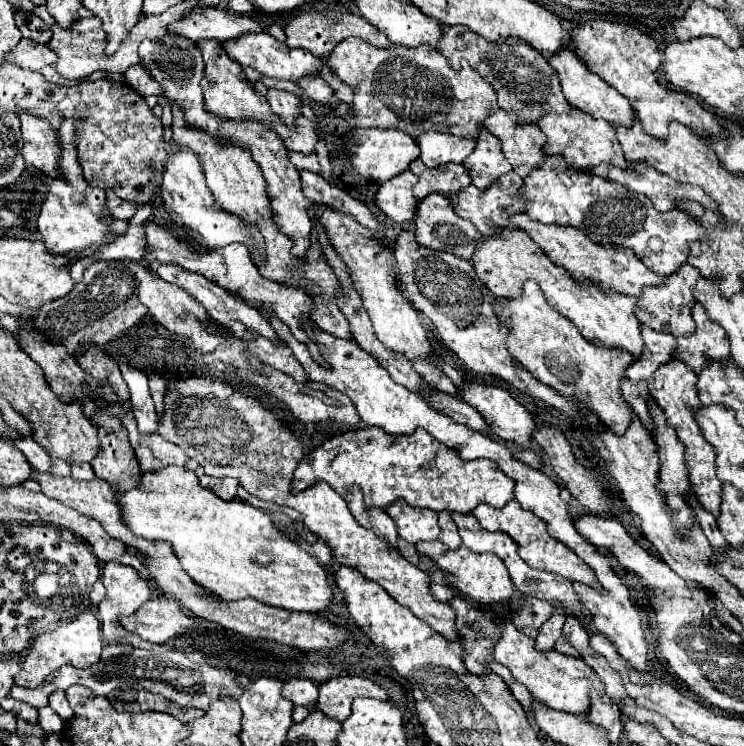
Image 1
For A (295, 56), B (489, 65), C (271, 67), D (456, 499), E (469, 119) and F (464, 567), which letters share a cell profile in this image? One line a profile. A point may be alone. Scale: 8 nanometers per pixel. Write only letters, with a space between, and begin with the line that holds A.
A C
B
D
E
F

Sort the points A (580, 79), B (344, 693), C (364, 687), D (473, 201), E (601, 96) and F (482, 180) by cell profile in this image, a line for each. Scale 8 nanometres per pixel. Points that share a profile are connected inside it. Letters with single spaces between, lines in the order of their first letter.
A E
B C
D
F

